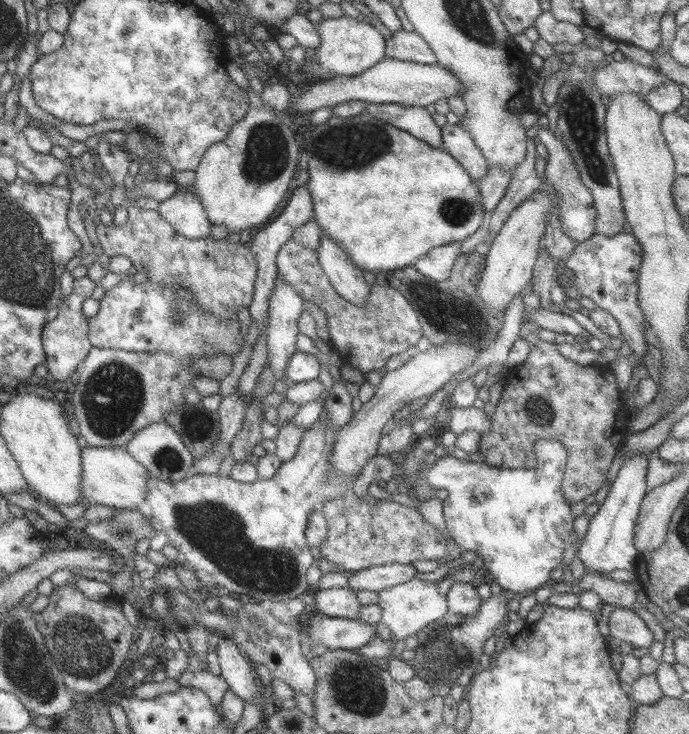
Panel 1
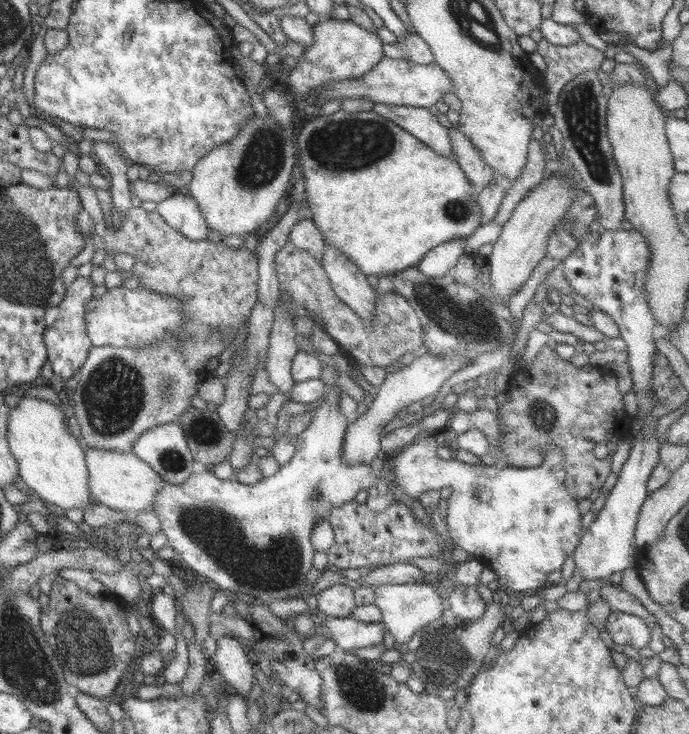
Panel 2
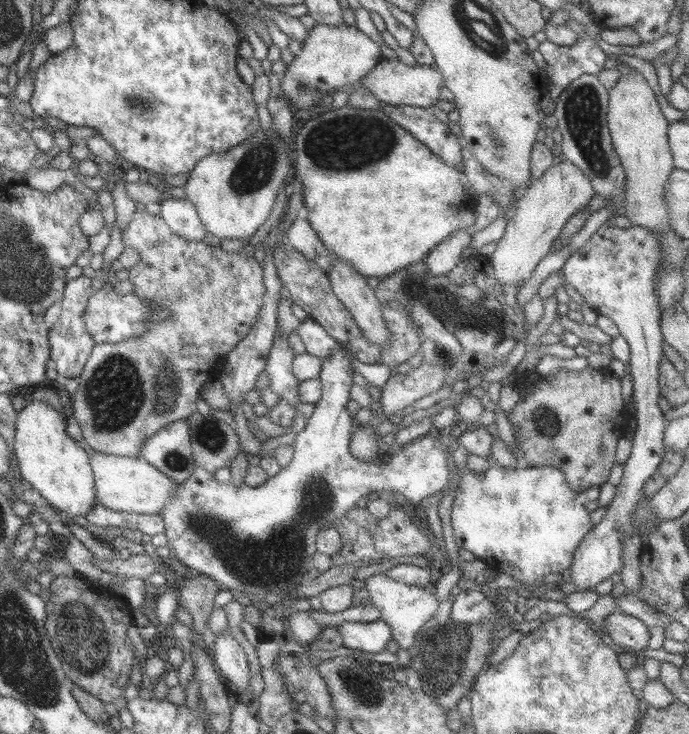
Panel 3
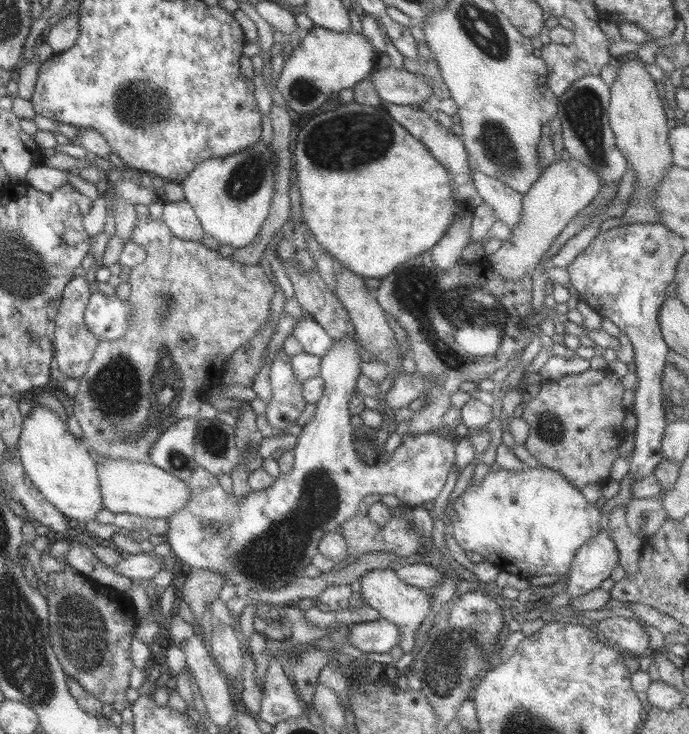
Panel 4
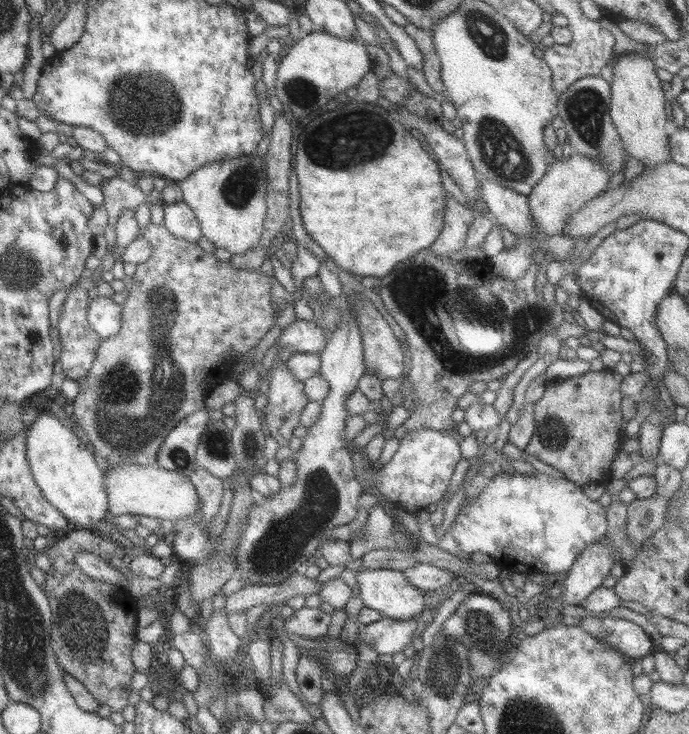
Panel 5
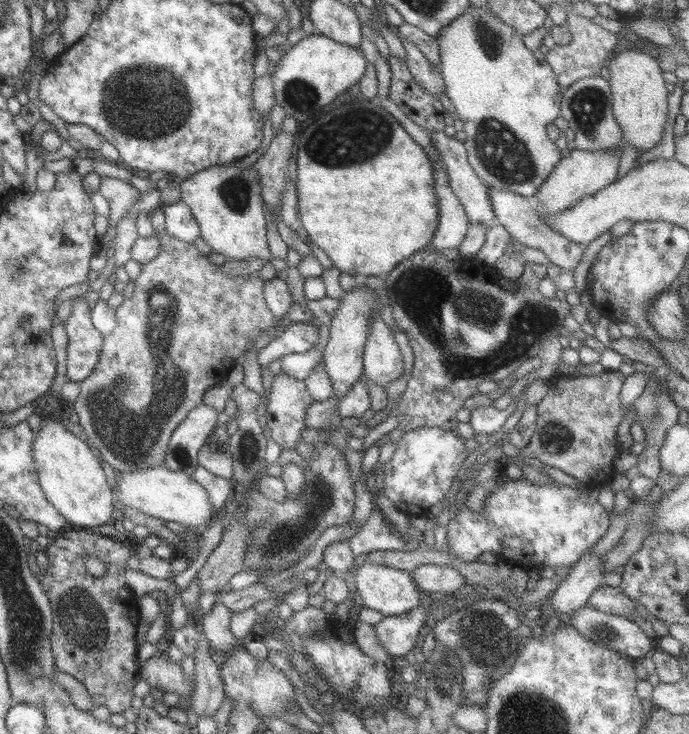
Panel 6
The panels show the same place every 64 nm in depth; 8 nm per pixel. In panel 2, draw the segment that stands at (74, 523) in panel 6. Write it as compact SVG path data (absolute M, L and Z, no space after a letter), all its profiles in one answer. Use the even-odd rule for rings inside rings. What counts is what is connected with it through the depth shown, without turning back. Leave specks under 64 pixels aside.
M25 395L15 408L8 410L6 441L12 458L18 464L16 468L21 482L43 502L63 510L85 508L91 500L86 487L84 447L69 433L65 422L61 407Z

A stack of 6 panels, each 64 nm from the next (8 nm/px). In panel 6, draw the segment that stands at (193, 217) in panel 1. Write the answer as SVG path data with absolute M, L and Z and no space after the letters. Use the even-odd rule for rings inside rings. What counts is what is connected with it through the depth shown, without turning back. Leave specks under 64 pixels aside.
M180 200L161 206L164 216L165 233L177 240L192 244L199 238L198 224L191 211Z

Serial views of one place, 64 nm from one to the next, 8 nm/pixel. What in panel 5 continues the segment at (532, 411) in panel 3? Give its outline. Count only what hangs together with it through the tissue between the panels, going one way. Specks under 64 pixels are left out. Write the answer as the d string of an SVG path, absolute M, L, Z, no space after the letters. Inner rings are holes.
M604 369L546 382L541 398L533 404L535 427L523 452L554 468L578 487L607 484L612 478L611 463L620 446L621 380L617 373Z

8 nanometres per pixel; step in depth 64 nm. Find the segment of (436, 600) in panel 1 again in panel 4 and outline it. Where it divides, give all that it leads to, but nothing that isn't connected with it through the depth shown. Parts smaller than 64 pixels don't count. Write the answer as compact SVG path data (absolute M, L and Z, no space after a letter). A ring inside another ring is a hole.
M373 569L359 577L354 586L364 600L364 604L378 613L380 619L389 622L399 632L399 648L402 652L411 654L414 644L414 632L419 624L429 614L432 599L426 592L401 582L393 569Z

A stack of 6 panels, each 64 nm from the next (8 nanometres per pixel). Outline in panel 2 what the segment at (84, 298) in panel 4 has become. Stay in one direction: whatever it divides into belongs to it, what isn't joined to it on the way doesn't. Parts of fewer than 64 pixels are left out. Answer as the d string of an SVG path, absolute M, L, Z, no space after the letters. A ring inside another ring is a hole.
M77 276L65 289L63 298L59 301L57 308L57 318L46 327L42 335L42 344L46 351L46 360L51 365L51 372L57 378L71 378L74 372L81 367L85 361L89 350L92 348L86 336L84 313L85 302L93 296L94 284L89 278Z

